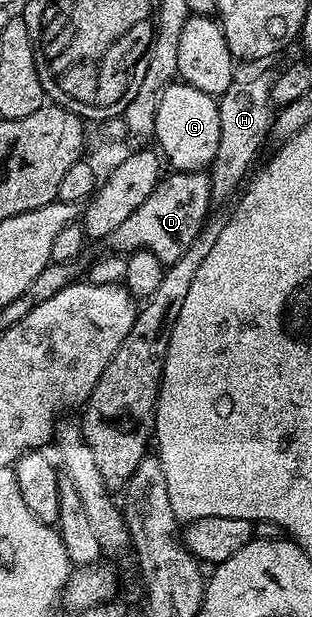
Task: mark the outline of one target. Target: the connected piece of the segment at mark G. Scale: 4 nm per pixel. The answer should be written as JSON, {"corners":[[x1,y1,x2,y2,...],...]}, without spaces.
{"corners":[[184,82,168,84,157,99,153,136,157,140,156,147,160,155,167,161,170,169,178,172,208,169,215,158,215,150,219,150,217,100,211,94,203,94,203,90,195,90,195,86]]}

